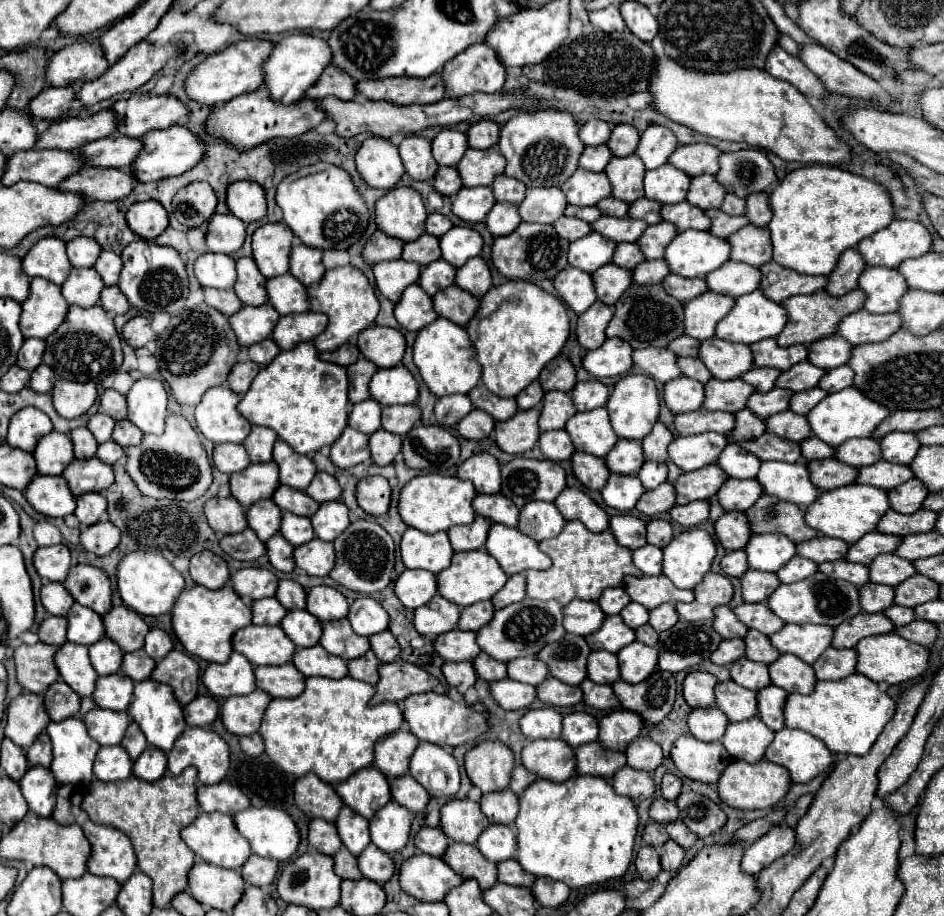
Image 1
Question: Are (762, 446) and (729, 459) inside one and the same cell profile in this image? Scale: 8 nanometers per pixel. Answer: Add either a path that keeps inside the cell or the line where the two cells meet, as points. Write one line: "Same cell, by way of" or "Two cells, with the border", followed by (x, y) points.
Two cells, with the border (739, 443), (743, 449), (746, 449), (750, 454), (754, 454), (761, 461)

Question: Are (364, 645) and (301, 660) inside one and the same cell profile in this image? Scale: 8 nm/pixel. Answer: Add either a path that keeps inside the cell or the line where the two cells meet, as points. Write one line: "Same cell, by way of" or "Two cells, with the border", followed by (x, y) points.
Two cells, with the border (319, 643), (324, 647), (324, 650), (326, 650), (326, 652), (329, 652), (329, 654), (339, 656), (340, 658), (343, 658), (347, 661)

